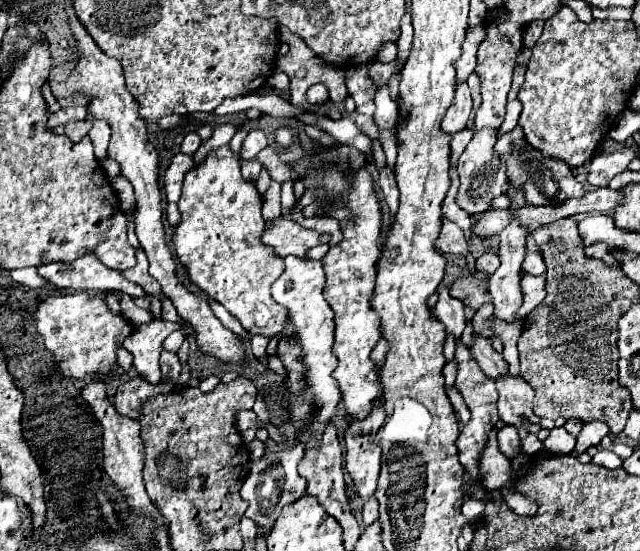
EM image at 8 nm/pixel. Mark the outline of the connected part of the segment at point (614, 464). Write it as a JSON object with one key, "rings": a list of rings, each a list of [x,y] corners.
{"rings":[[[598,450],[598,454],[592,458],[592,462],[598,466],[604,466],[604,468],[610,468],[610,470],[622,468],[622,458],[616,456],[612,450]]]}

